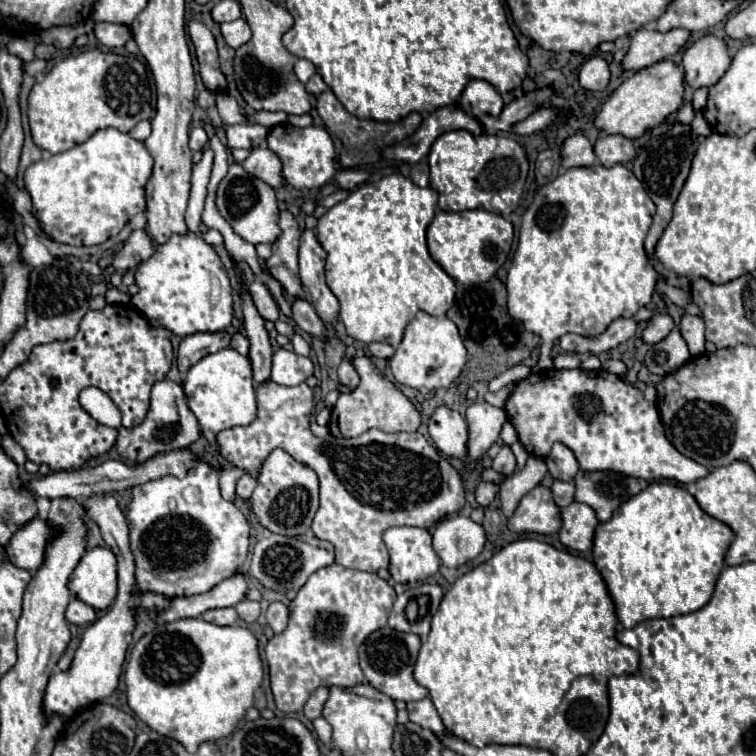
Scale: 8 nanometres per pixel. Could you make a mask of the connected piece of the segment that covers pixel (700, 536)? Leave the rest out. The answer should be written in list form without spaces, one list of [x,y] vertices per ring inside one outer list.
[[[653,482],[637,496],[623,502],[609,522],[601,522],[597,526],[593,542],[593,564],[607,584],[619,622],[625,628],[633,628],[643,620],[671,618],[703,608],[715,590],[715,582],[725,564],[725,552],[733,538],[733,530],[705,514],[697,500],[683,486]]]

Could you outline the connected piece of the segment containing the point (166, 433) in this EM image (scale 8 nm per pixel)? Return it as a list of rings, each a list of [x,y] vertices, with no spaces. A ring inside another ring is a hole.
[[[159,380],[153,384],[151,390],[151,404],[145,420],[133,428],[119,428],[117,436],[117,454],[121,460],[131,460],[135,464],[143,464],[149,458],[153,458],[157,452],[171,452],[171,450],[181,450],[191,446],[201,438],[199,422],[195,414],[189,410],[185,392],[181,384],[171,382],[171,380]]]

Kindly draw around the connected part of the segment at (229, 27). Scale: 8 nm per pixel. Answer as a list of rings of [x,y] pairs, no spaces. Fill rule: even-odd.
[[[242,17],[233,20],[233,22],[220,24],[220,31],[221,34],[223,34],[223,38],[225,38],[225,42],[227,42],[231,48],[243,46],[252,36],[250,26]]]

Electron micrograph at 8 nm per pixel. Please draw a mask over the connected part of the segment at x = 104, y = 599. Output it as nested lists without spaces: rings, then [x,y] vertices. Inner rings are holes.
[[[109,548],[87,550],[69,578],[69,592],[95,610],[107,610],[117,596],[115,554]]]

